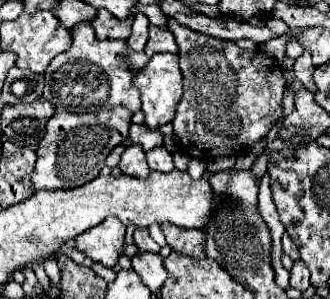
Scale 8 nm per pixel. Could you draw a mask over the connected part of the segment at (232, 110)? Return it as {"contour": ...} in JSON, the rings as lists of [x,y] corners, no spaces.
{"contour":[[[167,18],[167,28],[173,32],[179,46],[179,64],[185,82],[185,94],[177,106],[177,116],[173,120],[173,130],[183,148],[179,148],[189,158],[213,160],[219,156],[237,156],[241,150],[247,150],[253,142],[265,138],[271,126],[283,116],[283,92],[285,78],[277,60],[269,58],[259,48],[243,50],[231,40],[219,40],[187,26],[181,26],[175,18]]]}

